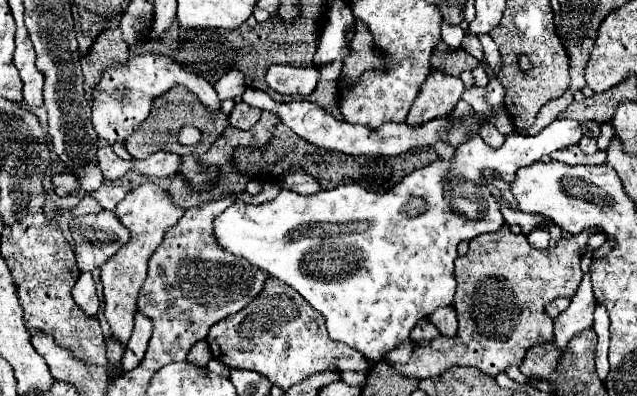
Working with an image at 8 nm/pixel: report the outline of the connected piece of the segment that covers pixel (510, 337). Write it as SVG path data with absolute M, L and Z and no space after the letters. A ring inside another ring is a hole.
M505 225L497 233L487 233L471 239L469 251L463 257L455 259L455 277L457 277L457 293L455 293L455 311L459 319L457 337L439 337L427 347L415 347L413 343L399 345L391 353L385 355L393 363L393 367L403 375L415 375L417 379L441 375L445 369L453 365L471 365L479 367L487 375L497 375L505 371L507 365L519 365L525 357L525 351L533 345L553 341L553 319L547 317L545 305L557 297L573 297L583 271L581 271L581 253L585 241L579 243L577 237L565 237L559 241L555 249L537 251L529 245L527 237L521 233L513 233L509 225Z

